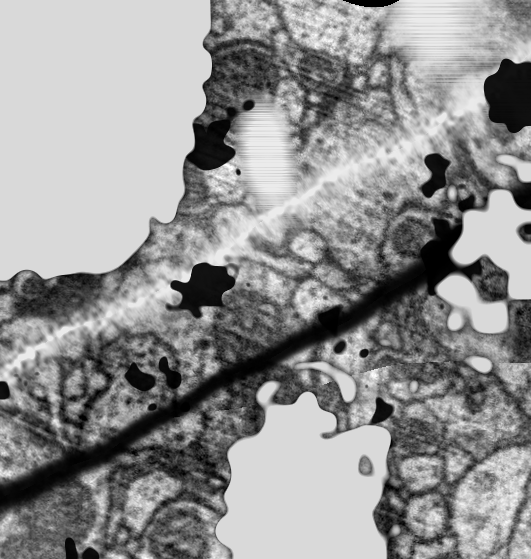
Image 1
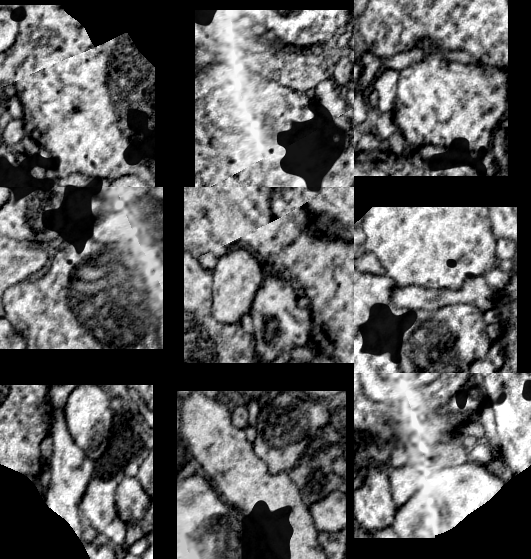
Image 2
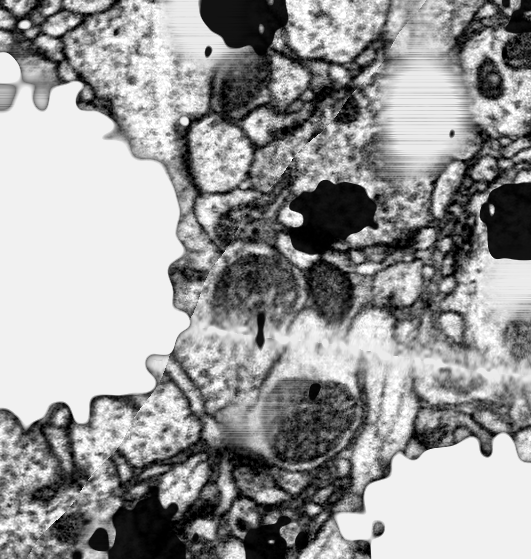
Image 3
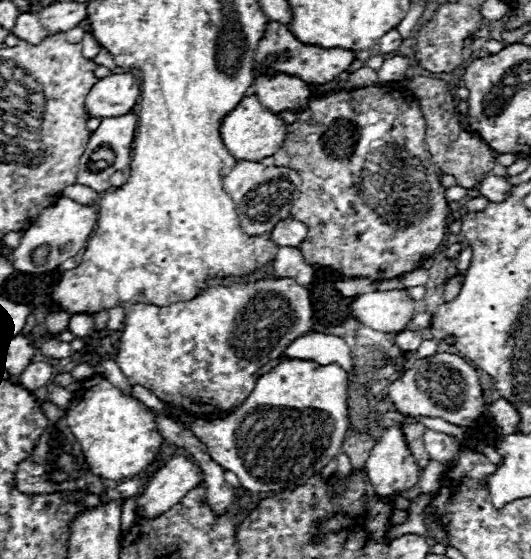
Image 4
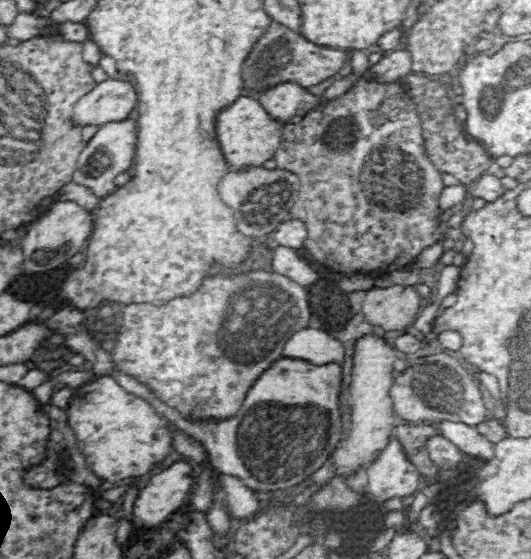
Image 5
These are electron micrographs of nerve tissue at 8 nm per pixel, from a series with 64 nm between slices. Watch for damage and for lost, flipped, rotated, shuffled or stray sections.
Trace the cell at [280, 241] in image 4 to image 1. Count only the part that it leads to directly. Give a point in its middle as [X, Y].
[310, 247]

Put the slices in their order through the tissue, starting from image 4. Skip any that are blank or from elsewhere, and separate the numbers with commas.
4, 5, 3, 2, 1

